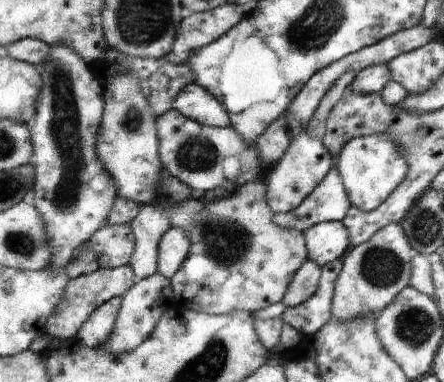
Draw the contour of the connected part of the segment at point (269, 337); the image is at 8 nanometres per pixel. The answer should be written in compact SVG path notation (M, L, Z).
M282 301L253 313L256 334L260 338L260 343L263 343L269 351L277 345L277 342L280 342L285 310L285 304Z

